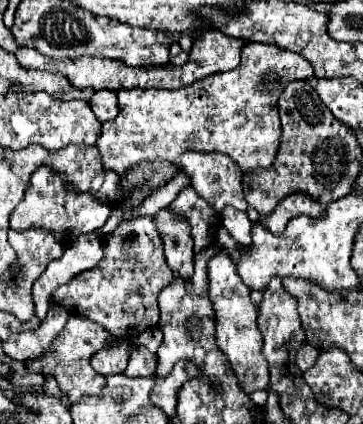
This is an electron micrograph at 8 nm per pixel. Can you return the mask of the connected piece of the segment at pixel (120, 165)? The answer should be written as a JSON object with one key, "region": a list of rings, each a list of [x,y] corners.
{"region":[[[248,41],[242,49],[242,63],[226,73],[208,75],[188,87],[180,89],[118,89],[118,117],[102,123],[102,137],[98,137],[96,147],[104,159],[106,169],[124,175],[130,167],[134,167],[140,159],[166,159],[174,161],[186,151],[198,153],[224,153],[232,157],[244,173],[270,167],[280,149],[280,117],[278,117],[278,99],[282,89],[294,79],[310,79],[312,65],[298,57],[298,53],[290,53],[286,49],[278,49],[278,45],[254,43]]]}

